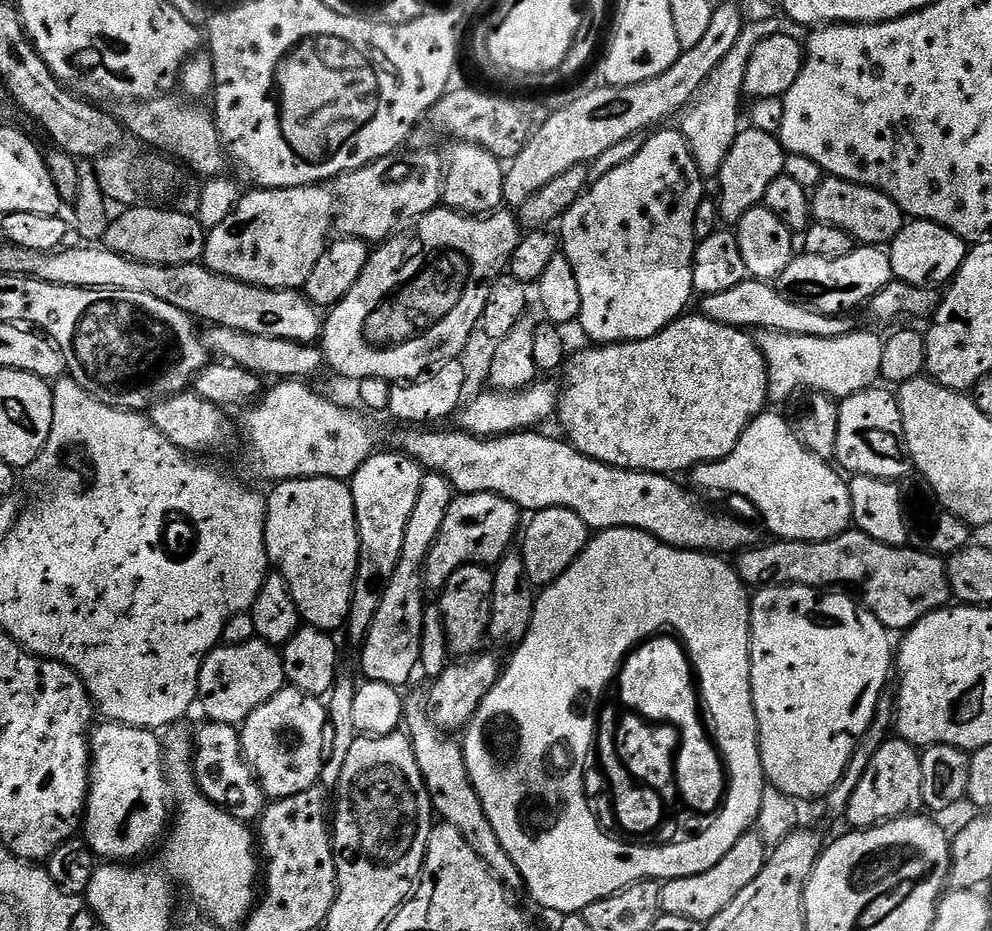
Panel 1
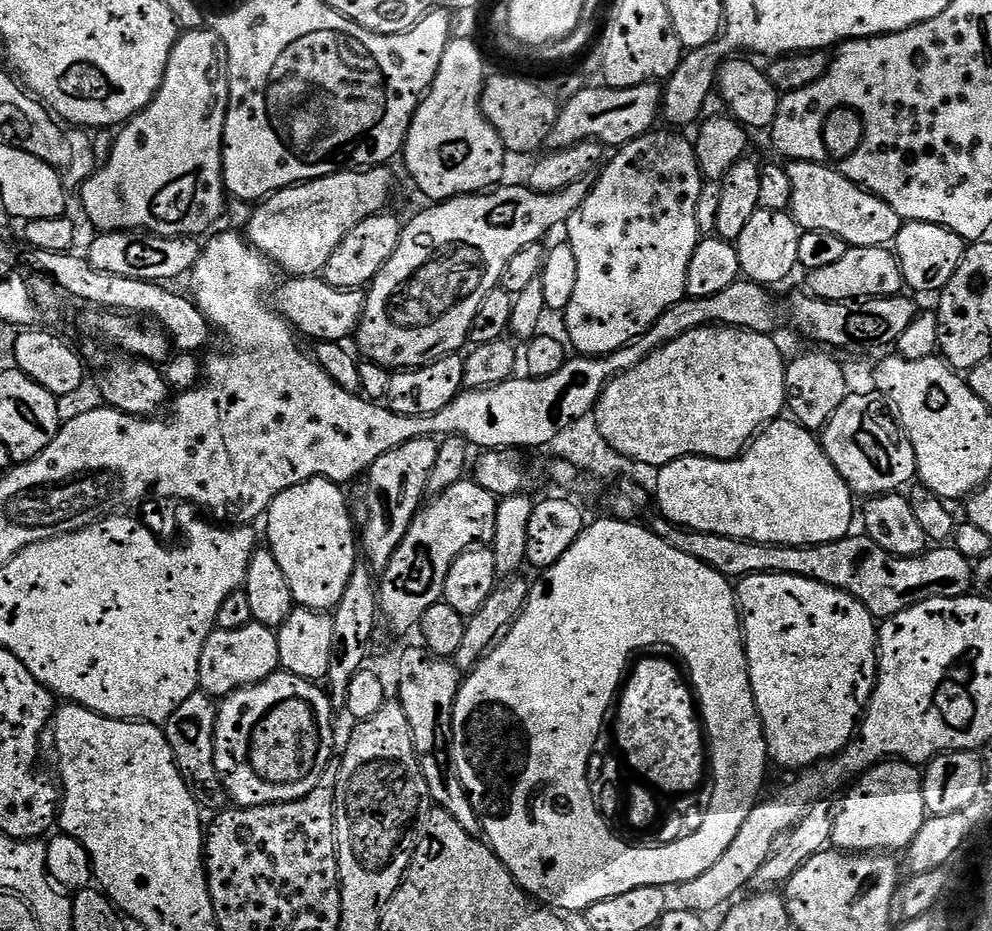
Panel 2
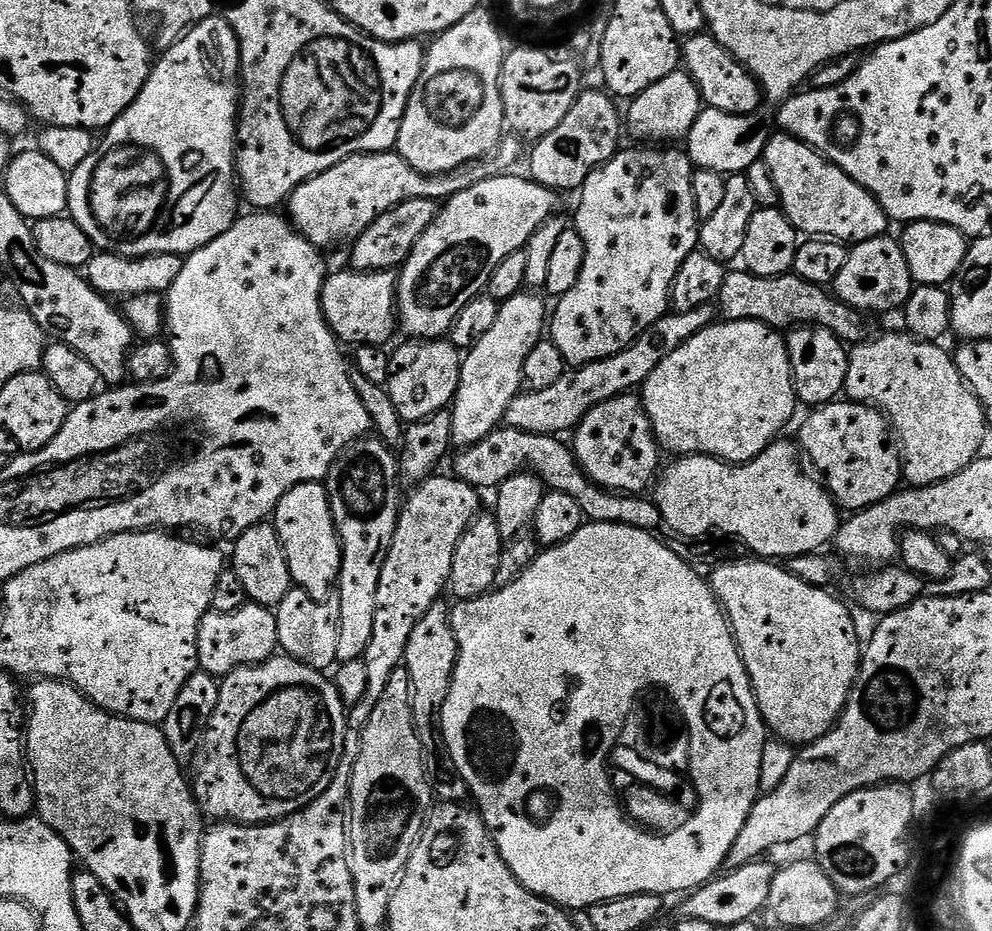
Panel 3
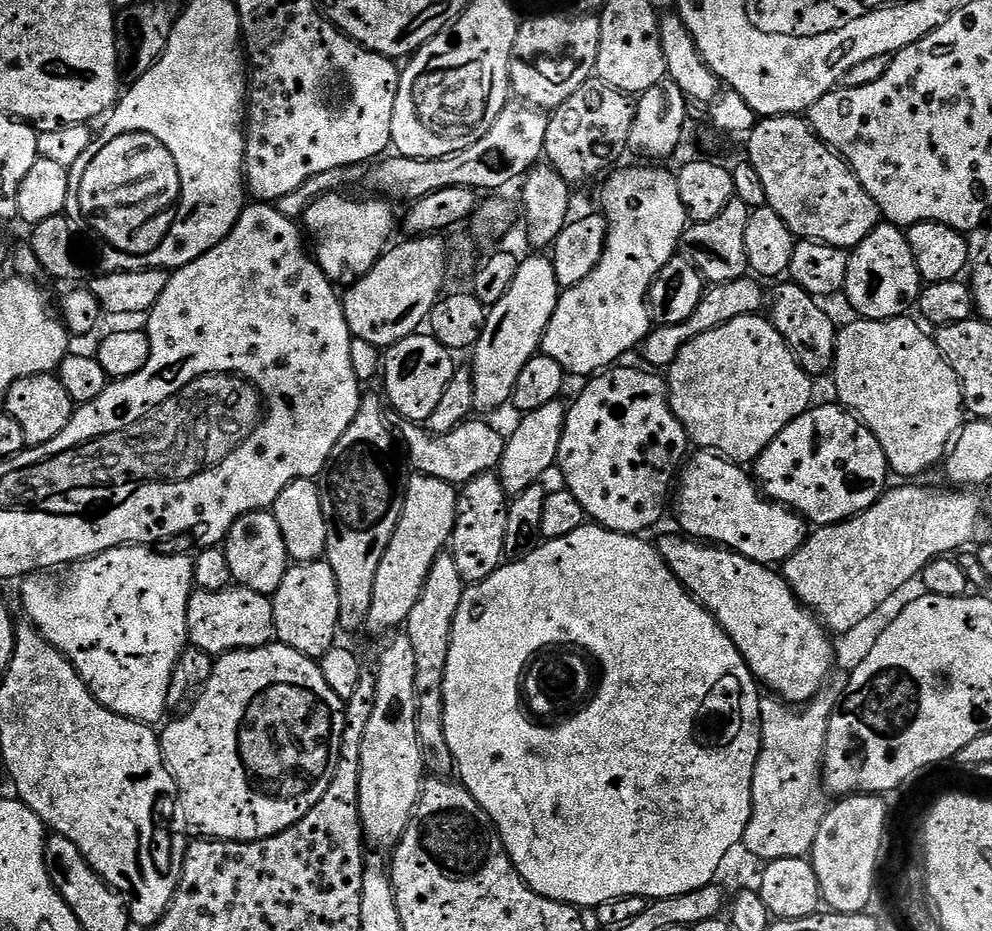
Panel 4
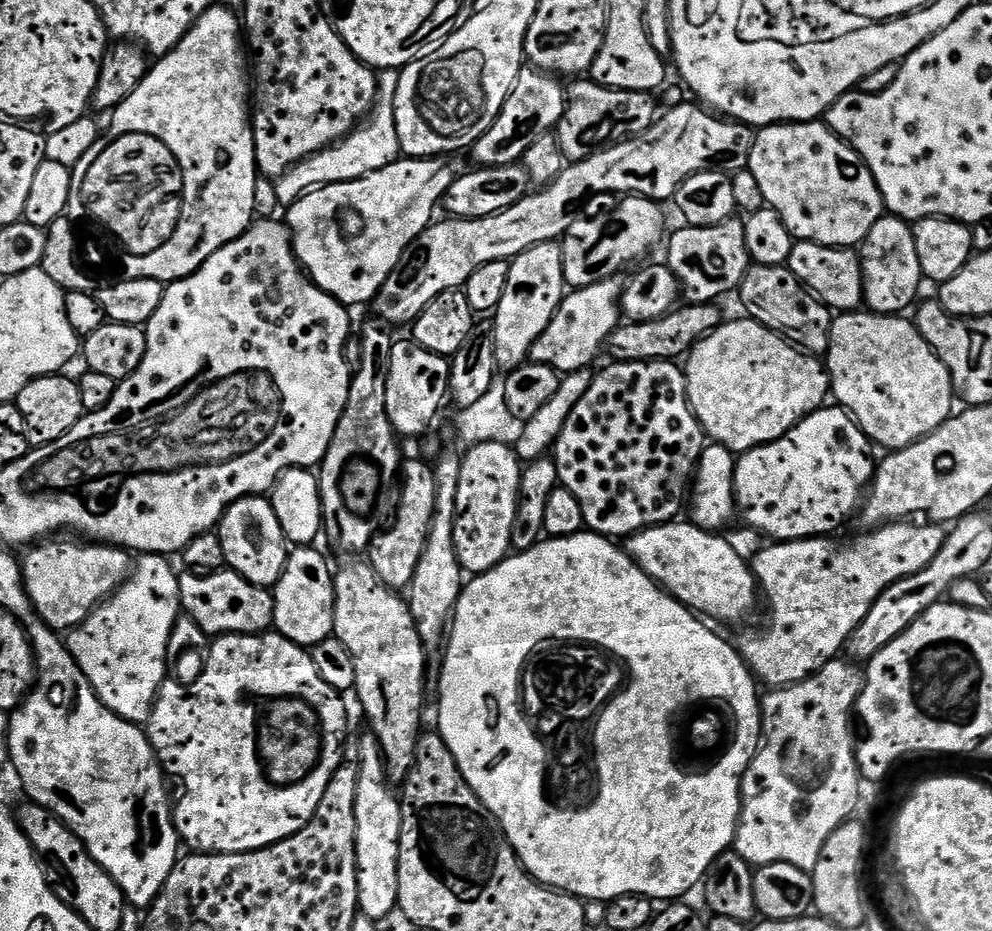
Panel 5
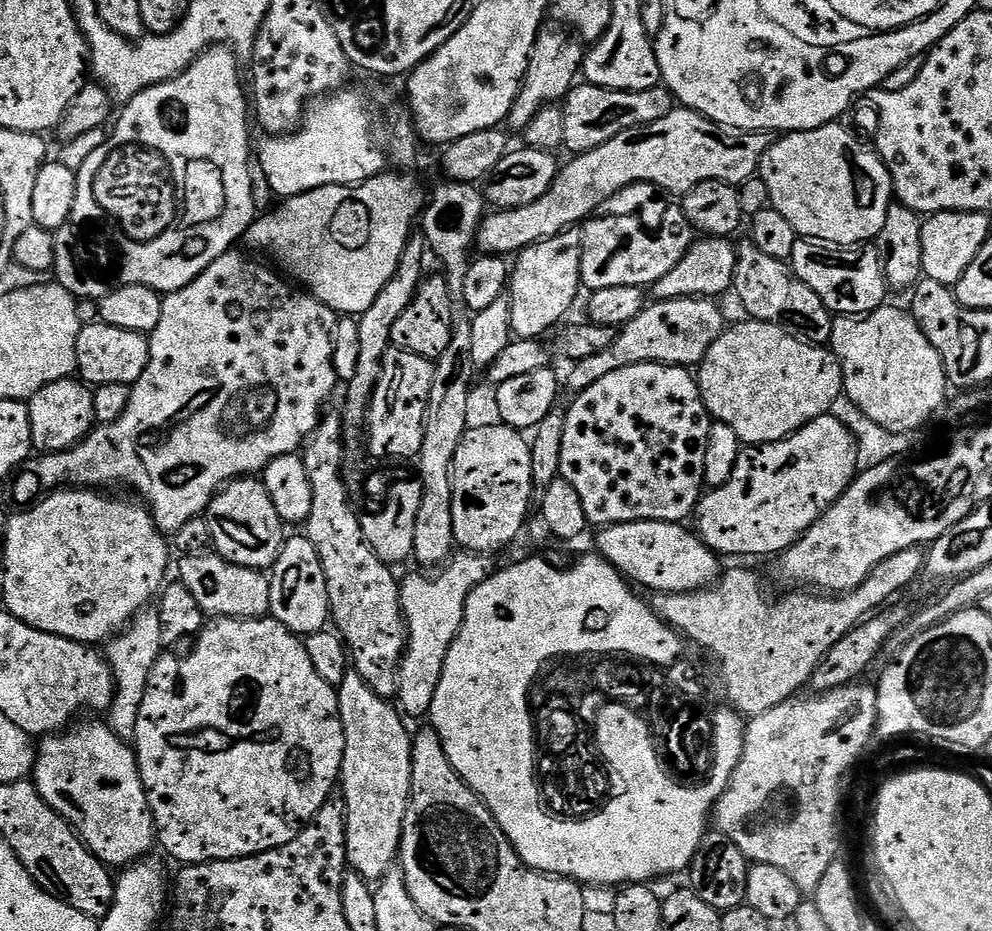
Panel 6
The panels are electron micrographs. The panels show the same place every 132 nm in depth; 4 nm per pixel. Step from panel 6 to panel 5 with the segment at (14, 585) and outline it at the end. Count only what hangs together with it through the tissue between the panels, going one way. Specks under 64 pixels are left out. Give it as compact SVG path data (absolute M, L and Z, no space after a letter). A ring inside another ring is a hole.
M52 538L27 549L28 557L22 560L24 588L45 624L53 630L71 630L123 586L134 567L134 560L125 549L115 546L81 542L76 538L60 539Z

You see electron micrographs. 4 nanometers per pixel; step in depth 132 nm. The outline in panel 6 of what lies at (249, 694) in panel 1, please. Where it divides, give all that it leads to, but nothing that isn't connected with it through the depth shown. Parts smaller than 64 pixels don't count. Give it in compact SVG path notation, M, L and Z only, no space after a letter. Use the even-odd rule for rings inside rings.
M218 554L181 555L179 583L194 594L198 606L202 606L205 617L238 618L239 620L258 620L270 613L271 579L263 571L224 560Z

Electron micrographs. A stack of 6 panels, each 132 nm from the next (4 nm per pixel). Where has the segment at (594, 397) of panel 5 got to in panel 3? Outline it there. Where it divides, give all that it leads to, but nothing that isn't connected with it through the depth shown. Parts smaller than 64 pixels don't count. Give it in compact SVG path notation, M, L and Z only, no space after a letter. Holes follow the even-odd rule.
M636 394L615 396L590 410L584 415L584 421L574 429L574 451L580 469L586 473L599 488L606 488L609 492L622 492L625 494L644 494L653 487L658 473L661 471L660 456L662 449L656 440L652 423L646 410L643 399Z

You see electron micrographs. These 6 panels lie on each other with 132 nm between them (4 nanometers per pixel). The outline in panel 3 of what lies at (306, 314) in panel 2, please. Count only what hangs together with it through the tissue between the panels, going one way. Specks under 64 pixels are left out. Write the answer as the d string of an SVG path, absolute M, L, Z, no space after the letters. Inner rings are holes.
M395 271L386 272L336 272L325 275L322 286L322 314L332 327L332 333L341 345L359 346L362 344L387 345L387 340L398 332L396 315L396 281Z

